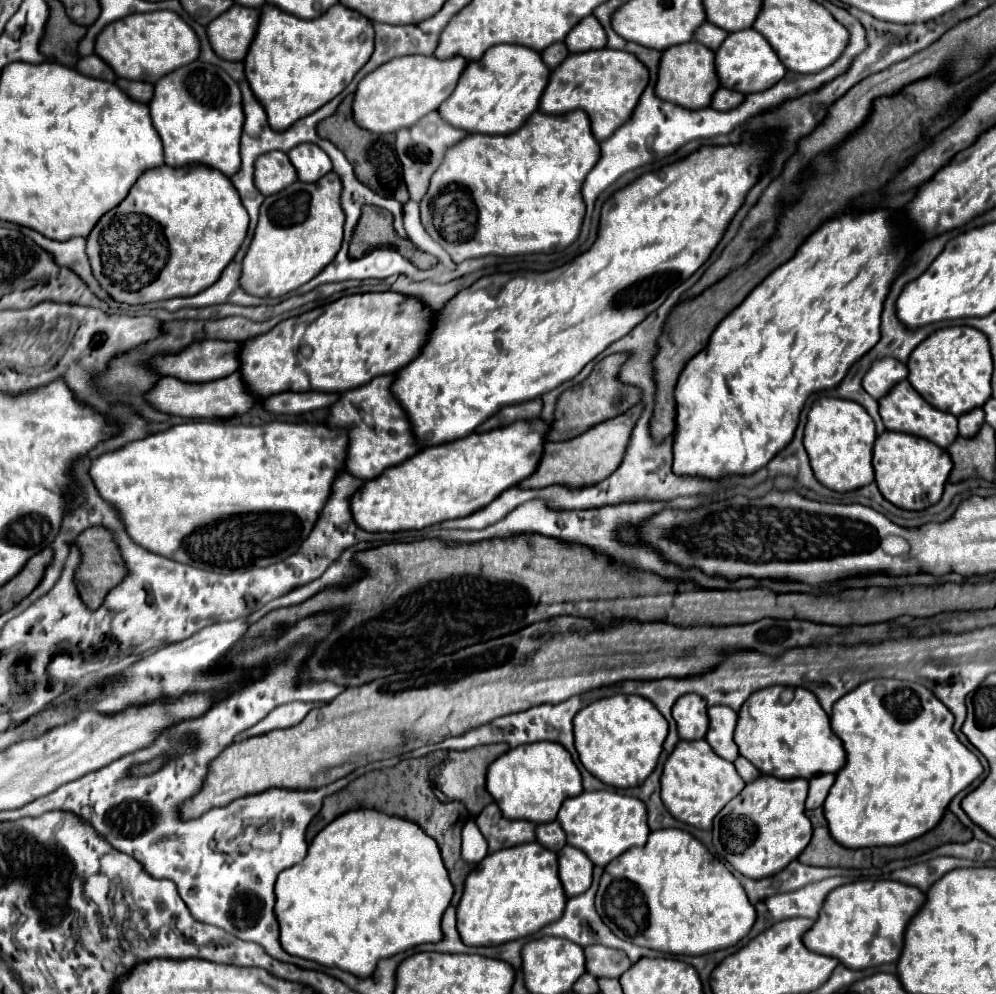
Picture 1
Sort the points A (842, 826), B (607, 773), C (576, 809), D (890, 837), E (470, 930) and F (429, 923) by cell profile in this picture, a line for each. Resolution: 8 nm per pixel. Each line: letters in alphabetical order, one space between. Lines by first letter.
A D
B
C
E
F

